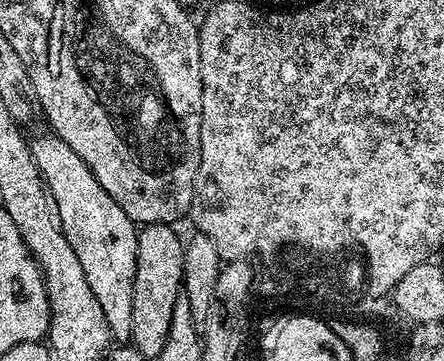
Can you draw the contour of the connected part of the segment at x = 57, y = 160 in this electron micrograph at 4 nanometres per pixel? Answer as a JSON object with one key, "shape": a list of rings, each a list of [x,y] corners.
{"shape":[[[46,135],[30,142],[31,154],[37,167],[43,172],[45,183],[57,199],[57,211],[61,211],[61,227],[65,227],[65,239],[73,247],[81,267],[85,270],[85,280],[97,295],[101,311],[105,311],[105,323],[109,323],[112,338],[123,343],[130,338],[133,327],[133,285],[137,267],[137,239],[135,222],[117,207],[117,203],[97,183],[93,171],[60,137]]]}

